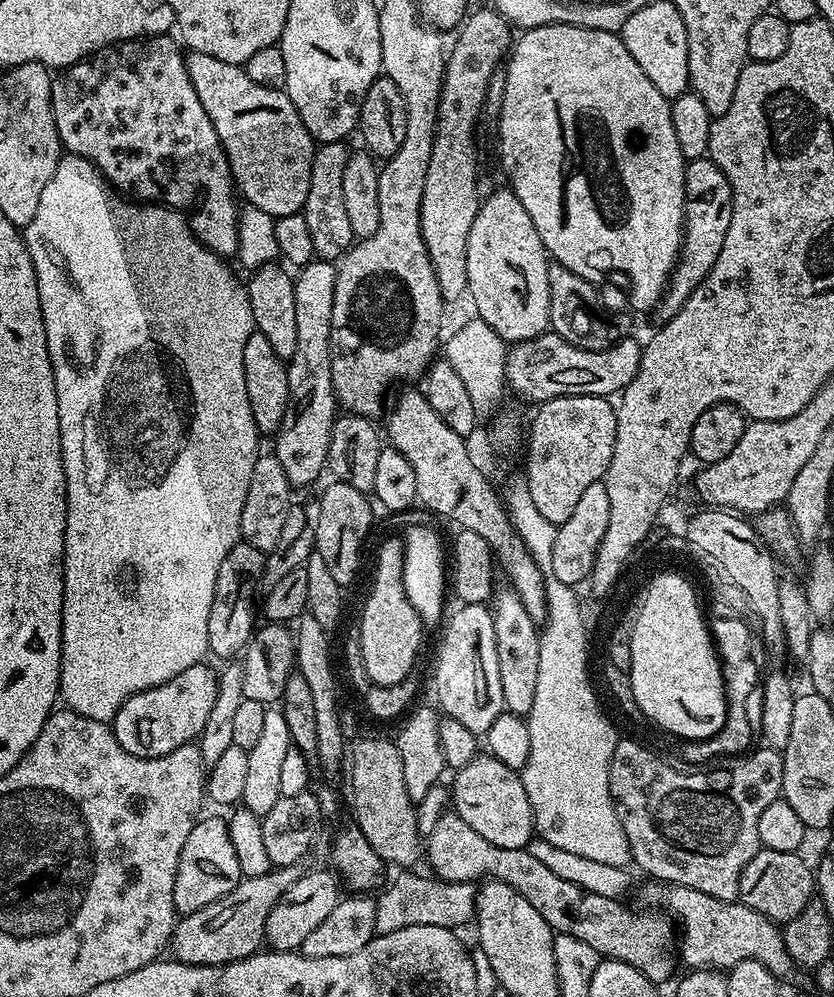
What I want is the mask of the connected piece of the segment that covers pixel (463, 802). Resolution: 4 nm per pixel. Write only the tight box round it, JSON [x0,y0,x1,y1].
[450,754,534,850]

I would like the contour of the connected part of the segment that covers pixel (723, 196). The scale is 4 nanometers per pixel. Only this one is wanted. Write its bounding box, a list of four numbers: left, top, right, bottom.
[658,158,732,322]

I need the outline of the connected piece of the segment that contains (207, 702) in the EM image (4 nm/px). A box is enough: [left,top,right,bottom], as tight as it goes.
[110,662,218,760]

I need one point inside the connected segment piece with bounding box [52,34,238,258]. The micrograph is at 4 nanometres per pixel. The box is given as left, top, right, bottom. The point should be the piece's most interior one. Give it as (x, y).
(130, 109)

